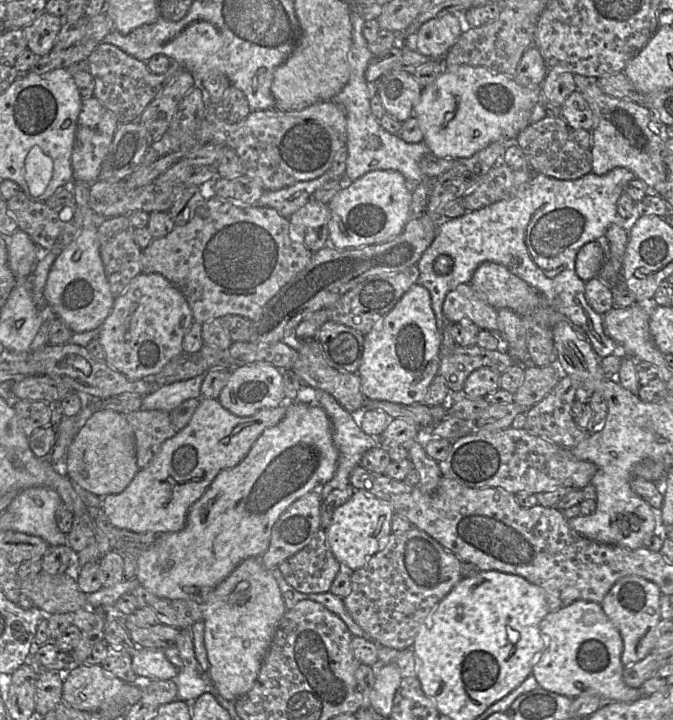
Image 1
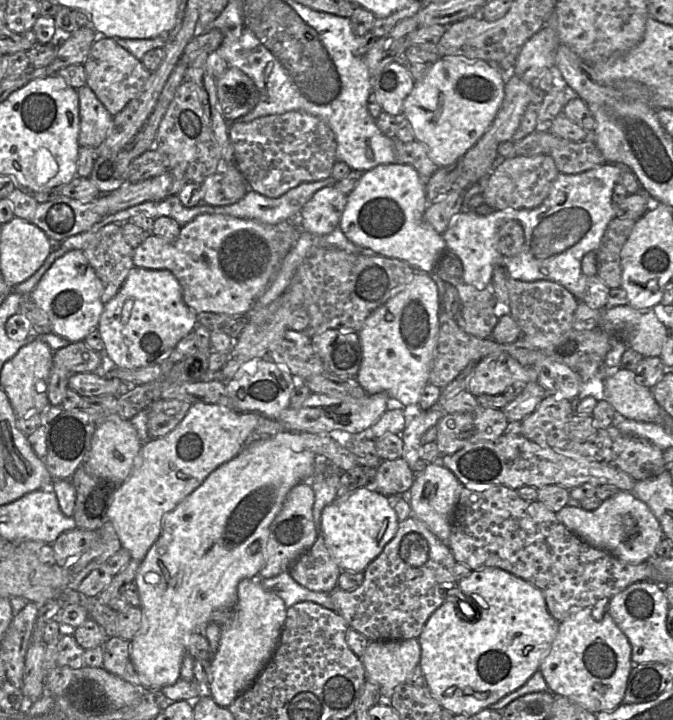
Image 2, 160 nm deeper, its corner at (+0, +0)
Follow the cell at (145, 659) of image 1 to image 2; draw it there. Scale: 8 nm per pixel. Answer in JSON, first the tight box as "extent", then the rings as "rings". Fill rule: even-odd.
{"extent":[130,431,315,690],"rings":[[[286,431],[272,437],[255,436],[237,456],[216,468],[173,511],[163,516],[161,534],[140,562],[134,579],[140,594],[142,623],[130,641],[130,659],[143,688],[160,690],[176,683],[186,654],[183,637],[189,633],[204,635],[214,610],[236,608],[239,582],[258,575],[265,563],[270,525],[281,511],[289,491],[300,482],[309,482],[315,472],[315,459],[312,451],[304,449],[296,432]],[[150,571],[160,576],[158,583],[145,580]]]}

